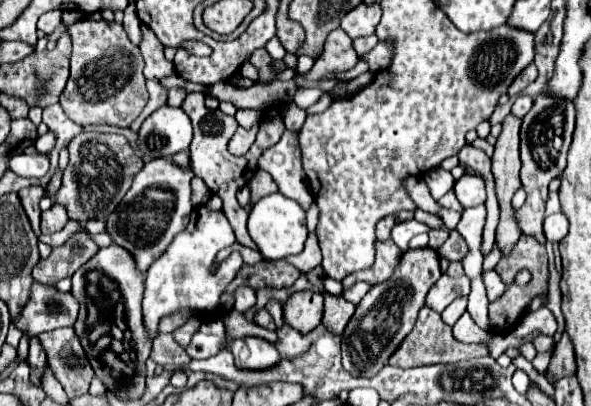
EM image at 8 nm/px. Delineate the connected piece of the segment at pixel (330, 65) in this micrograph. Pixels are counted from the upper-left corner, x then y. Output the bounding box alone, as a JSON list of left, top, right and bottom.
[303,28,359,82]

